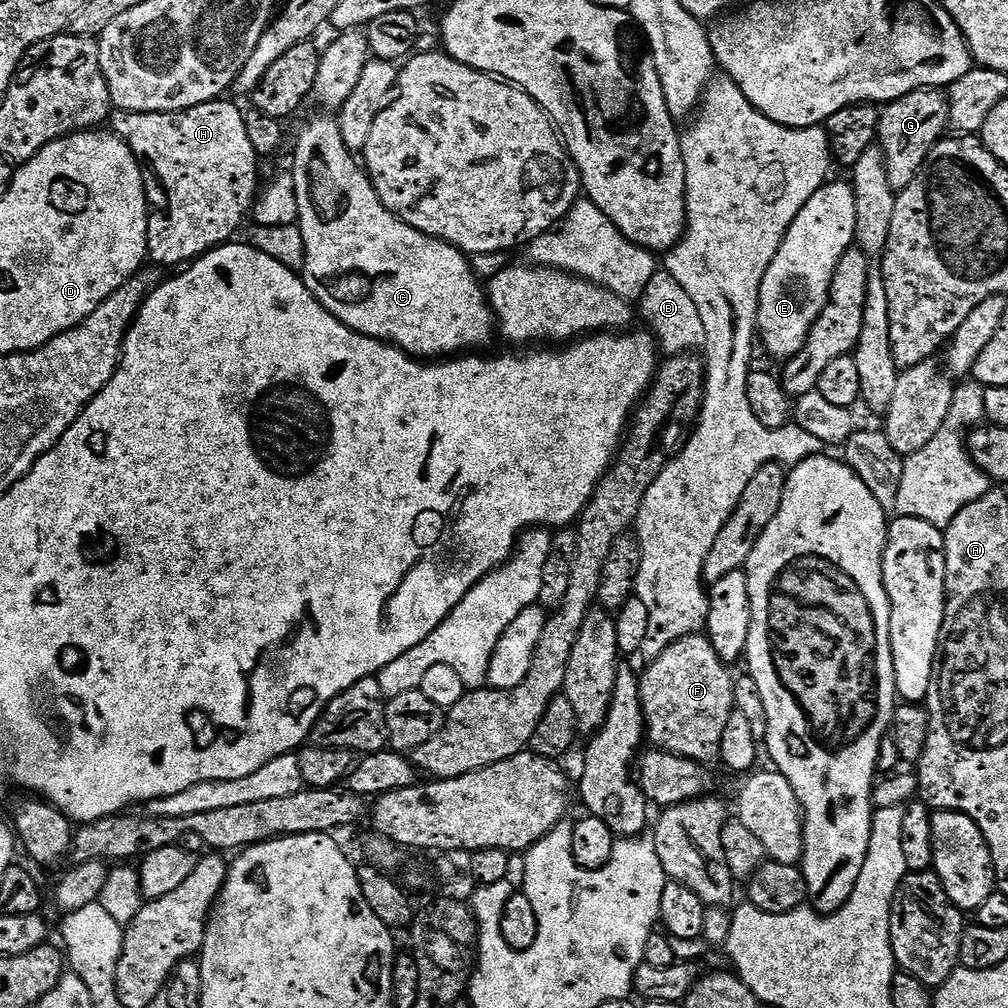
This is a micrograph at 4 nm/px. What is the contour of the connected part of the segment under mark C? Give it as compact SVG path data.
M316 116L301 130L300 141L296 144L296 161L290 165L290 171L294 178L294 190L298 190L298 227L304 243L303 282L312 291L318 303L330 314L334 314L334 318L338 318L347 328L358 334L396 345L413 358L452 358L457 354L468 354L473 350L483 349L480 348L483 344L491 342L492 332L494 336L494 313L492 305L488 302L485 285L482 280L480 284L475 270L472 269L473 261L452 244L447 244L436 236L419 232L414 226L400 220L382 203L361 161L349 150L346 142L342 142L339 119L332 117L331 120L328 116Z

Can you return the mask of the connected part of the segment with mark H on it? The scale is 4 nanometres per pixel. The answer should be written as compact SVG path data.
M228 98L211 100L181 112L122 112L116 110L111 113L110 128L121 140L127 142L130 150L144 169L144 186L148 190L148 202L150 205L148 214L148 254L151 263L187 265L189 262L203 256L205 252L211 252L212 249L220 247L221 244L229 243L235 237L232 235L243 226L244 219L246 221L249 219L252 206L255 204L258 195L258 183L256 184L256 163L258 163L258 157L254 146L250 146L249 135L246 134L244 112L241 109L236 109L228 101Z

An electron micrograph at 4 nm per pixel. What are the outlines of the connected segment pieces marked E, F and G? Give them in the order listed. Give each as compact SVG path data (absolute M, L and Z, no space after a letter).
M826 182L802 206L802 210L794 218L792 225L786 230L782 246L778 254L774 254L774 262L766 270L766 274L760 283L760 301L758 302L758 314L756 315L756 331L759 343L764 343L764 348L772 356L777 356L780 362L787 362L802 350L810 330L818 322L822 310L828 305L828 299L832 293L834 274L838 270L838 262L846 250L853 247L856 239L856 219L858 213L854 210L856 199L851 183L832 184Z
M707 635L687 636L674 642L640 676L644 727L657 749L701 762L720 759L722 730L736 707L734 672L718 658Z
M919 88L892 101L891 104L883 105L880 113L878 147L884 151L884 165L892 188L899 190L914 182L930 150L935 144L940 143L947 133L944 131L949 131L949 128L948 98L941 89Z

